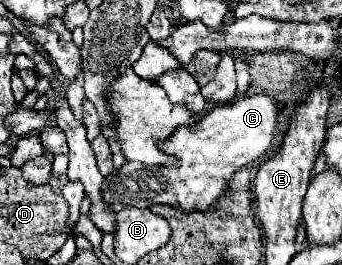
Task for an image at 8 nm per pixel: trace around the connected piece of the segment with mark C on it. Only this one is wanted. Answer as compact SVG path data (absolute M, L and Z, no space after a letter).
M269 95L241 97L235 103L215 107L193 127L181 127L167 141L159 143L163 153L175 155L179 159L177 165L125 163L119 173L113 173L103 181L103 199L107 203L123 203L135 207L167 203L181 205L185 211L205 211L215 199L219 199L219 195L227 191L227 185L235 171L257 161L271 149L279 111L281 105Z

